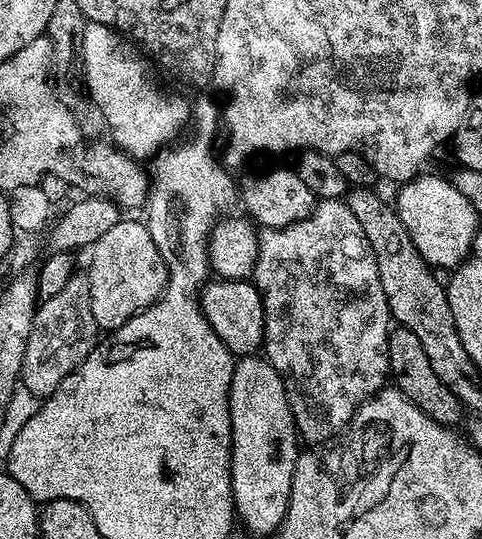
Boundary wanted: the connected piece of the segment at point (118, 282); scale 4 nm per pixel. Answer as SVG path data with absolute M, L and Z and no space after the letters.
M120 218L113 229L105 234L90 248L91 264L85 268L89 281L89 293L93 305L93 317L104 332L116 331L135 315L140 315L146 307L166 291L169 282L167 263L153 243L146 222Z

